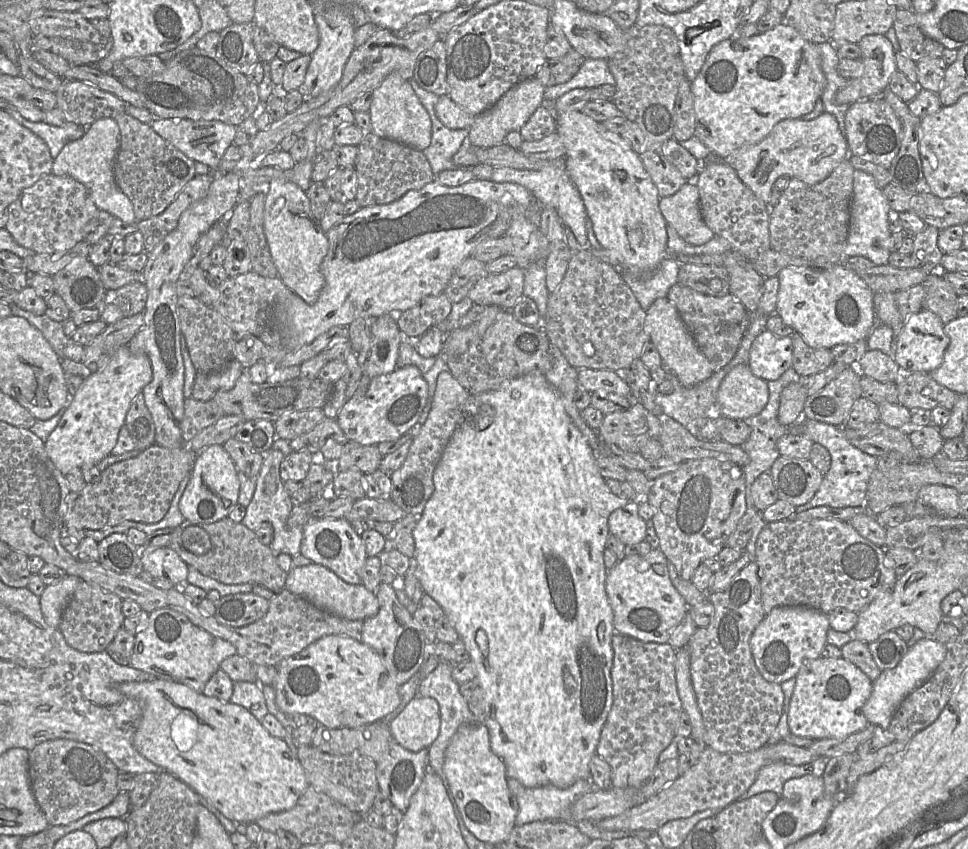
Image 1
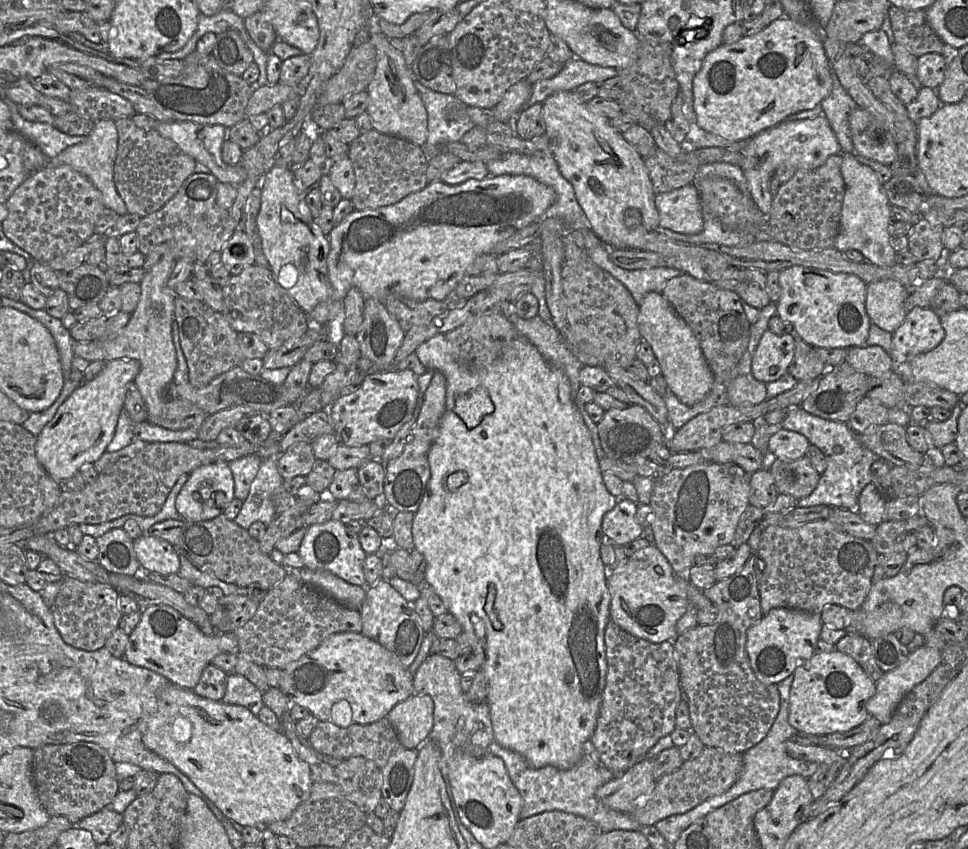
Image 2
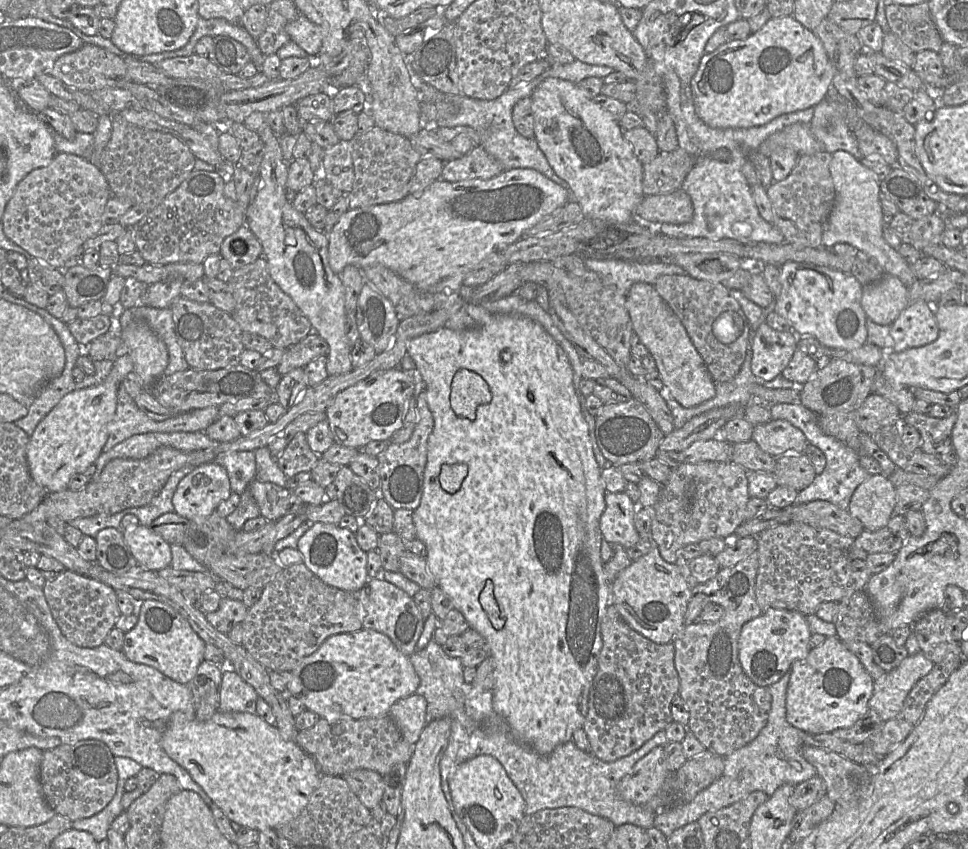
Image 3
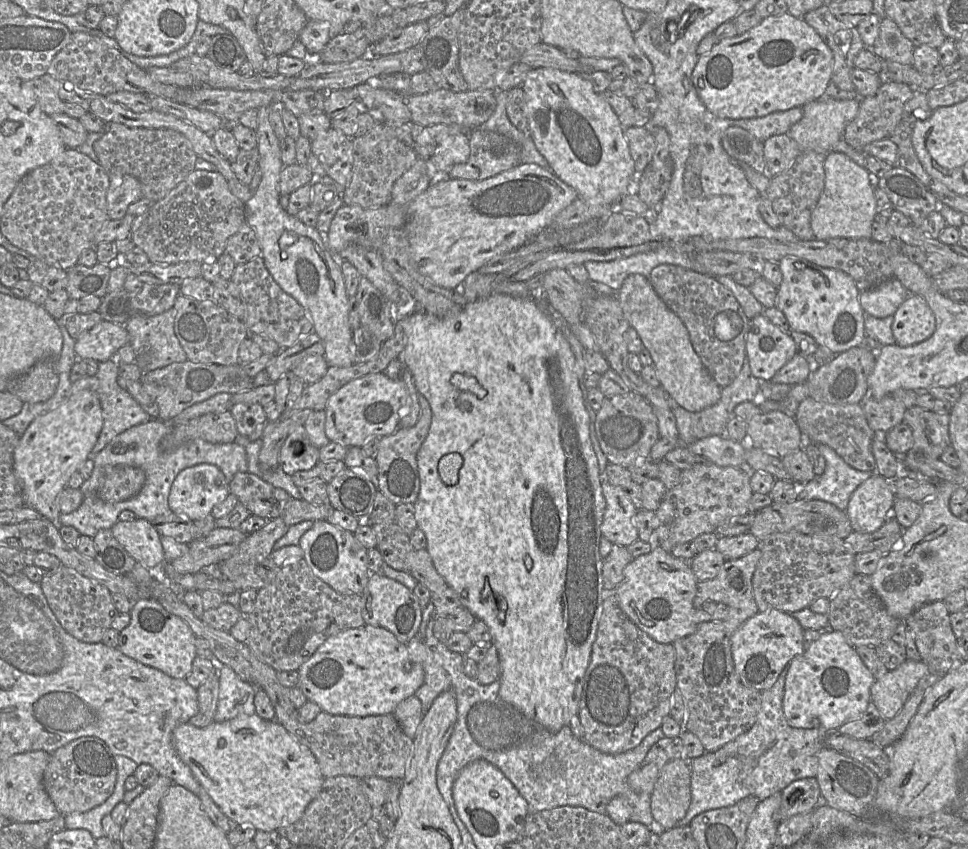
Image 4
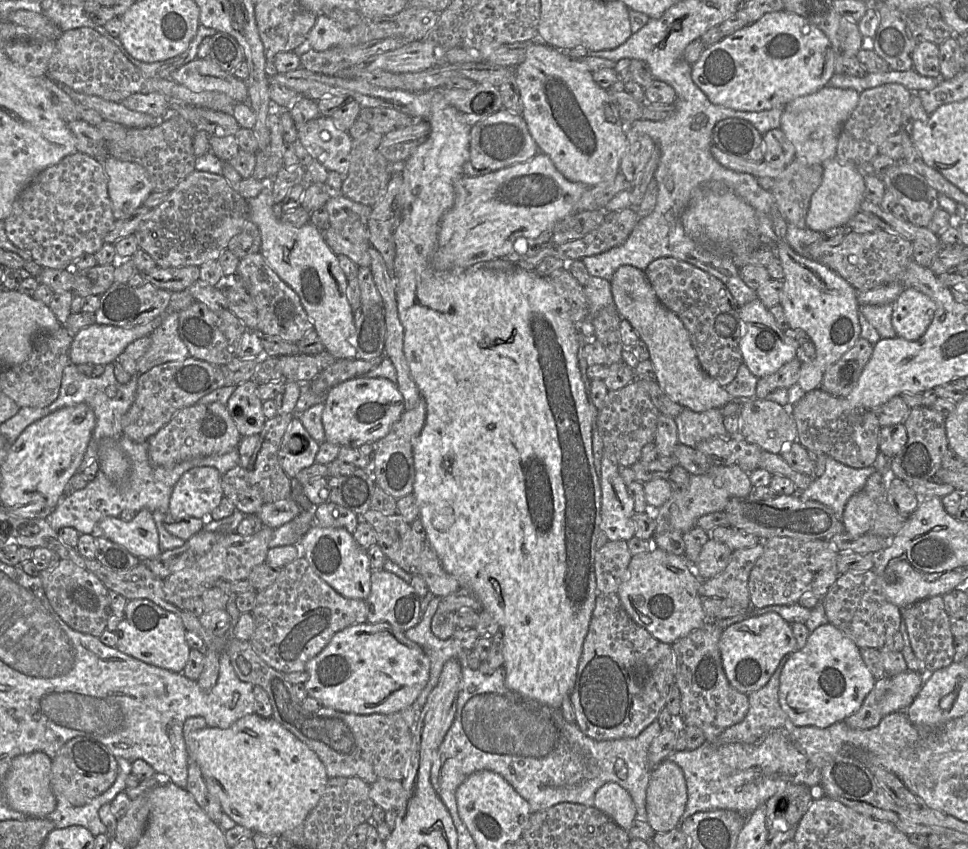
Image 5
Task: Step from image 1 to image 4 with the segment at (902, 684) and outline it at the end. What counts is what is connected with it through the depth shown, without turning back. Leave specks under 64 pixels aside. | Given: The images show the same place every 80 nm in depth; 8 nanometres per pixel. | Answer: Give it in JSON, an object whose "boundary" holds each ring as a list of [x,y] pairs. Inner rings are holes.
{"boundary":[[[907,659],[873,683],[870,700],[885,721],[892,719],[902,709],[920,680],[929,673],[928,665],[922,660]]]}

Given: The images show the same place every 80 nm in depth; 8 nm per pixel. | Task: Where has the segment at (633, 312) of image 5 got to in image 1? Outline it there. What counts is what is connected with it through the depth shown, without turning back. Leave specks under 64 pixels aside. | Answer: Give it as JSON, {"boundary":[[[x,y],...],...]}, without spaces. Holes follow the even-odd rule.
{"boundary":[[[666,297],[656,299],[648,308],[645,327],[650,342],[661,356],[663,366],[674,374],[683,386],[692,387],[708,379],[714,373],[710,362],[698,348],[678,311]]]}

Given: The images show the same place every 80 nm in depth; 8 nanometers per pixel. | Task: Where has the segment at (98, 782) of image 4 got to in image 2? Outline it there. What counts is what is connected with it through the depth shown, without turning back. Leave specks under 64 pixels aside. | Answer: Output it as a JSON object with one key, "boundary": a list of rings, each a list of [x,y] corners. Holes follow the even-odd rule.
{"boundary":[[[93,742],[48,744],[34,750],[33,774],[38,796],[44,808],[52,816],[67,818],[72,824],[107,807],[120,791],[116,763],[108,752]]]}

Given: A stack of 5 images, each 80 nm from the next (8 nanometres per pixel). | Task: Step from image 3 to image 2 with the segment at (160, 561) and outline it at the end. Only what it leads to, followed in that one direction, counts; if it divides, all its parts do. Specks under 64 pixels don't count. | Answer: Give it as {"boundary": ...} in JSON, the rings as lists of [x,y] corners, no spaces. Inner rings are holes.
{"boundary":[[[144,533],[133,540],[133,548],[146,572],[177,574],[180,570],[179,554],[166,540]]]}

